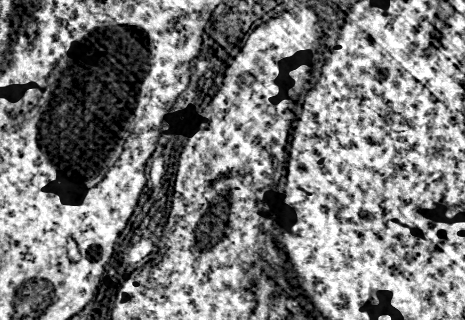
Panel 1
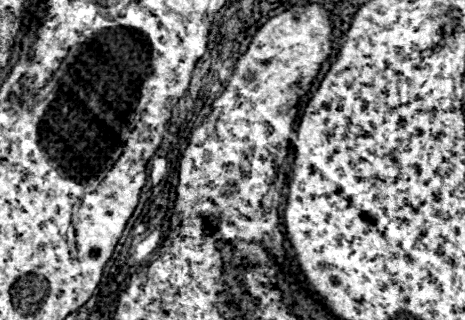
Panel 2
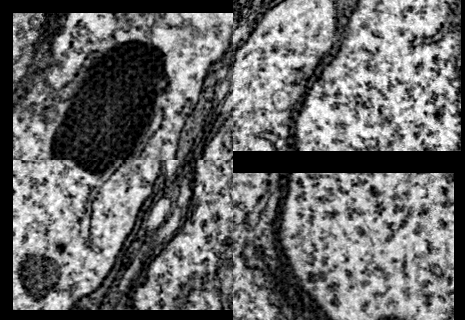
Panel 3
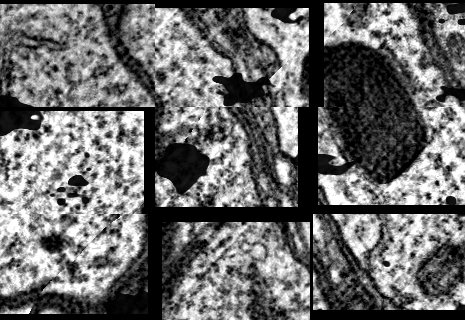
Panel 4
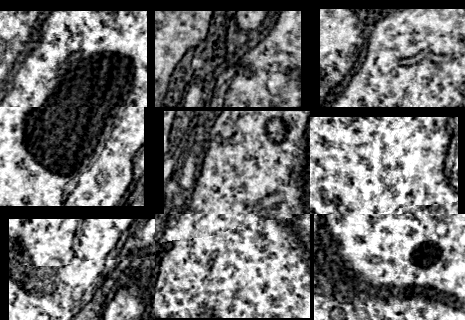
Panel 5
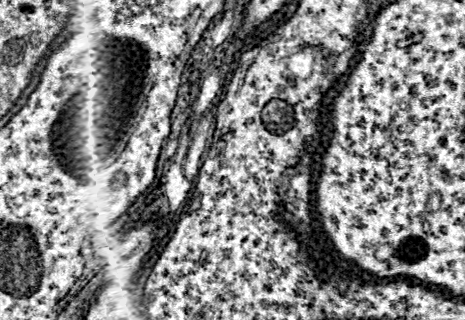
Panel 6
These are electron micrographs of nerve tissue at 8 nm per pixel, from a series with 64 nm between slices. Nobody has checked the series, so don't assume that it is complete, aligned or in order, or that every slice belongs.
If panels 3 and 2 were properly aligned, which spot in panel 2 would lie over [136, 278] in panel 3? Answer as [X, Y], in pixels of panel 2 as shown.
[123, 289]

